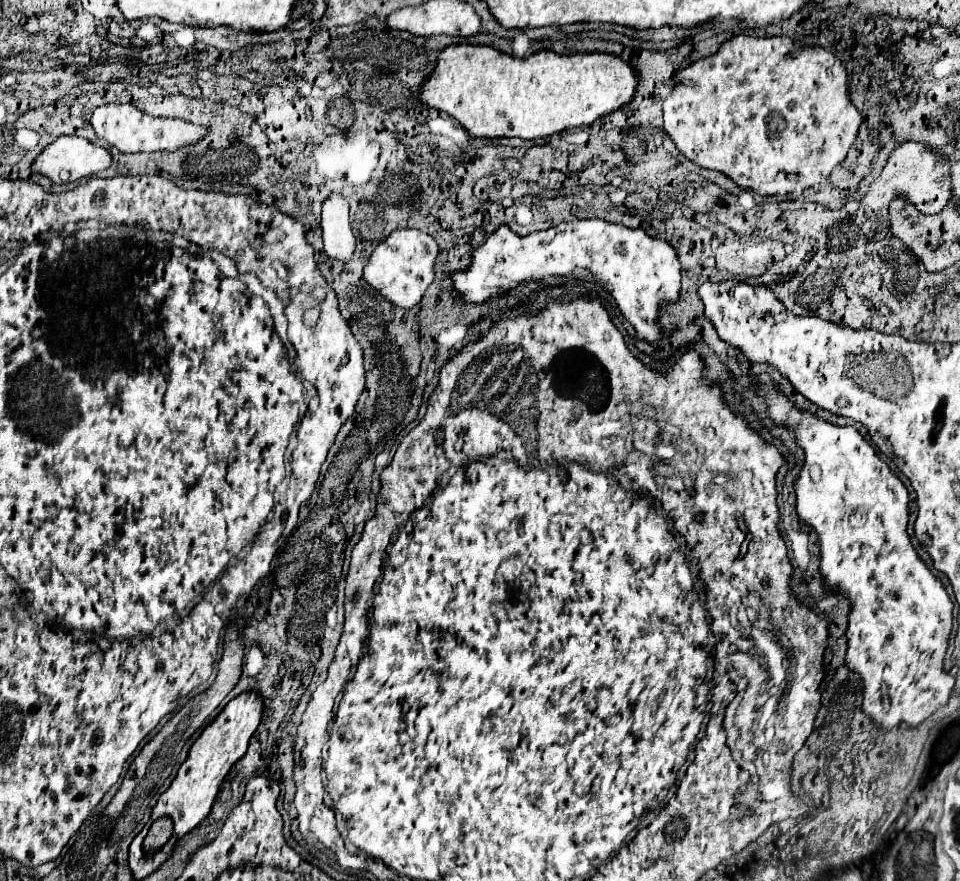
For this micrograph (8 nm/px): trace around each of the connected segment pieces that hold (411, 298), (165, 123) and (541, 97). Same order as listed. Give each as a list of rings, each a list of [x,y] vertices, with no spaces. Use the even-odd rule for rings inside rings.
[[[398,229],[392,231],[388,239],[374,249],[366,261],[363,276],[378,294],[386,297],[392,304],[410,309],[422,299],[428,285],[434,281],[436,255],[438,255],[438,245],[430,235],[416,229]]]
[[[114,103],[114,105],[104,105],[98,107],[92,117],[90,125],[96,133],[98,139],[106,141],[110,147],[116,147],[122,153],[140,153],[140,151],[176,151],[188,143],[198,141],[206,129],[190,125],[182,119],[160,119],[160,117],[150,117],[138,111],[130,103]]]
[[[450,45],[438,53],[432,73],[420,85],[418,101],[426,109],[448,113],[472,137],[536,139],[580,125],[592,125],[596,119],[618,111],[636,95],[638,79],[640,75],[636,75],[632,65],[608,53],[556,55],[554,51],[538,51],[528,57],[512,57],[486,45]]]

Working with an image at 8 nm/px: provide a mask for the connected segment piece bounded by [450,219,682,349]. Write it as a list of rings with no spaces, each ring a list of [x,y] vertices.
[[[576,219],[570,223],[560,223],[556,227],[520,237],[508,225],[500,225],[492,235],[484,237],[484,241],[472,249],[470,267],[450,273],[450,279],[452,279],[452,293],[464,295],[466,303],[482,305],[508,295],[512,289],[528,281],[542,281],[546,277],[572,277],[572,279],[584,281],[588,275],[592,275],[598,283],[604,283],[606,291],[614,297],[626,321],[630,321],[632,327],[636,329],[638,339],[660,349],[662,345],[660,341],[670,339],[674,335],[672,331],[668,333],[660,327],[658,317],[660,317],[662,303],[674,305],[680,301],[680,279],[682,279],[680,261],[678,261],[676,249],[668,241],[650,237],[642,229],[630,229],[630,227],[614,225],[602,219]]]

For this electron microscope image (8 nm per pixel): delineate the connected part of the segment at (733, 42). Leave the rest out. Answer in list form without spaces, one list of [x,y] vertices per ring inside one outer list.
[[[746,35],[732,37],[712,57],[700,59],[700,61],[692,63],[690,67],[686,67],[680,73],[674,91],[664,99],[664,129],[672,137],[676,147],[692,163],[696,163],[698,167],[720,171],[726,177],[730,177],[738,187],[752,189],[758,195],[788,195],[788,193],[796,193],[796,191],[808,189],[810,185],[822,181],[846,157],[848,149],[852,147],[852,143],[856,139],[860,123],[862,123],[862,115],[858,113],[858,109],[848,99],[846,69],[844,69],[842,61],[836,59],[830,51],[826,51],[822,47],[796,49],[792,39],[788,39],[788,37],[768,37],[768,39],[756,39],[756,37],[746,37]]]

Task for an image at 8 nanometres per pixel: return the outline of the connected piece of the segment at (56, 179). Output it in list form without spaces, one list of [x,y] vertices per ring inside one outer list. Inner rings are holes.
[[[62,135],[58,137],[54,143],[46,145],[44,151],[32,161],[32,173],[38,173],[46,179],[50,179],[52,183],[70,183],[70,181],[78,181],[82,177],[90,177],[98,171],[104,171],[110,165],[110,153],[104,147],[92,145],[90,141],[82,139],[82,137],[72,137],[72,135]]]

